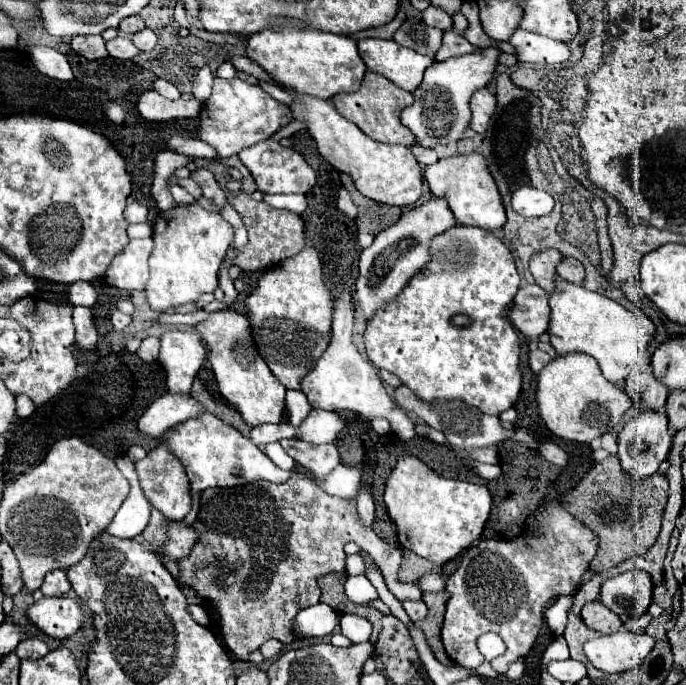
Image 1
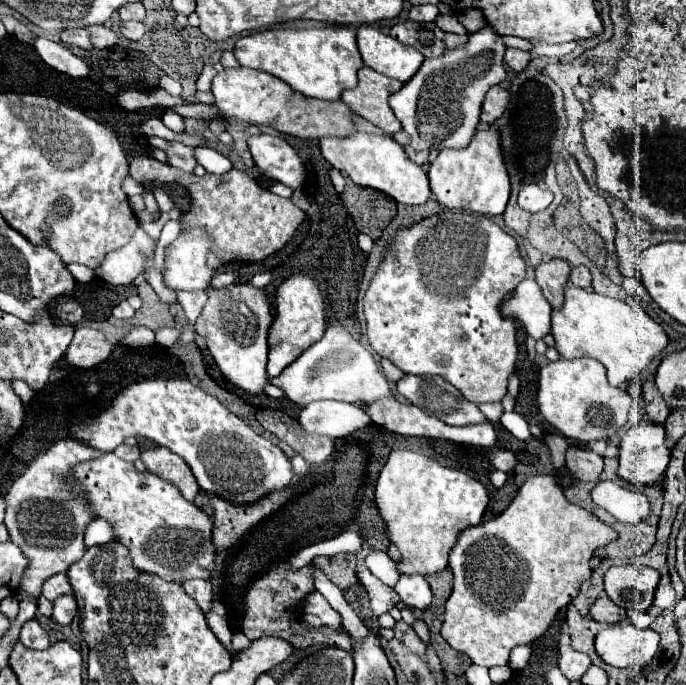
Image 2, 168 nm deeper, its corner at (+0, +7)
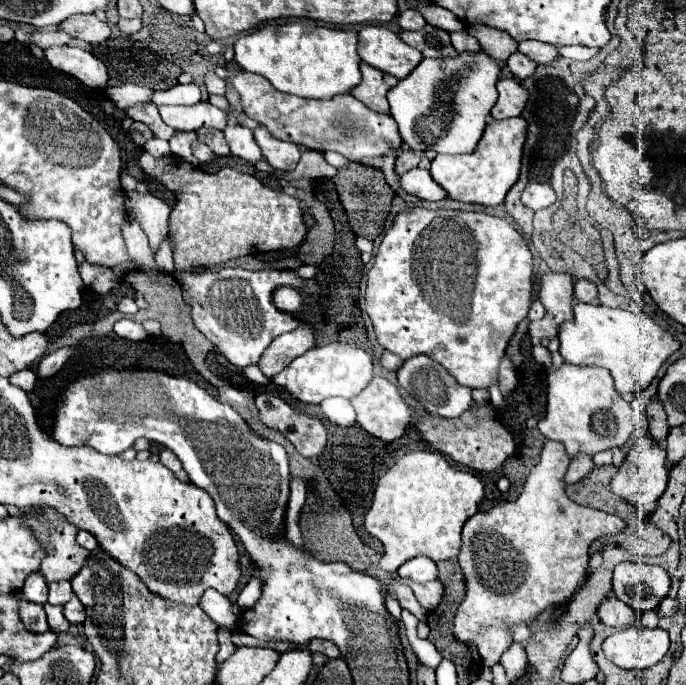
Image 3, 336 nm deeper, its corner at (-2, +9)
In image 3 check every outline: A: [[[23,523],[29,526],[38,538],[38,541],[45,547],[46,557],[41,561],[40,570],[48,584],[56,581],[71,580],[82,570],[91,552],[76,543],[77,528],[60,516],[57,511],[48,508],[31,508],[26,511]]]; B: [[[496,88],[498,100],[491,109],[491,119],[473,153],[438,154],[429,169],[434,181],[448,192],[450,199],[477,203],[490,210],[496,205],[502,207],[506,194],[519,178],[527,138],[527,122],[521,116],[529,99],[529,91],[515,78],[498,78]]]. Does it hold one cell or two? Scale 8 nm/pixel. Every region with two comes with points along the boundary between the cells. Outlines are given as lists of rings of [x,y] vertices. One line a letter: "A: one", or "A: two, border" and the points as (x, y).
A: one
B: two, border (520, 116), (505, 118), (491, 119)

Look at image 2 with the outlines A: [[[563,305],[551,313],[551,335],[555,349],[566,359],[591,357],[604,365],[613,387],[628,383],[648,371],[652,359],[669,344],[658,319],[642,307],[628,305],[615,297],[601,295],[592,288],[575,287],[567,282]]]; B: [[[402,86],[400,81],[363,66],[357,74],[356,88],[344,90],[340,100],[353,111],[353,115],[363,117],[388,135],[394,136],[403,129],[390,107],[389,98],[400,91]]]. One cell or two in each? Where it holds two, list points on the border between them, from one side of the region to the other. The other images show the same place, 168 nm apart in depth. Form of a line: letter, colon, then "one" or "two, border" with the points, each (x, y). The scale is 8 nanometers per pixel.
A: one
B: one

